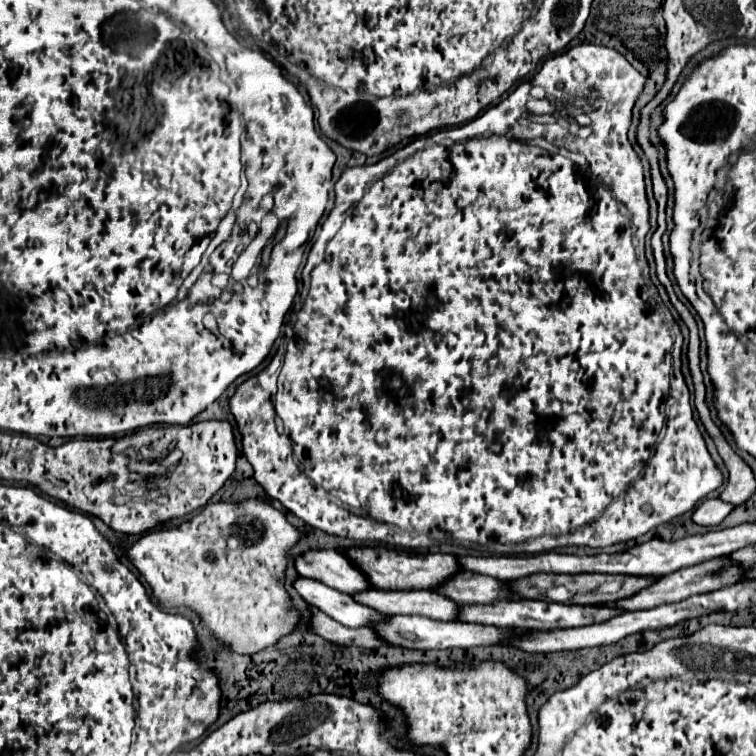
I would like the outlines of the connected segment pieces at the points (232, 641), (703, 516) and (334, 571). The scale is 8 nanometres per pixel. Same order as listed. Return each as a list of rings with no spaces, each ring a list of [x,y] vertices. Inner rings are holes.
[[[242,499],[242,501],[218,501],[218,503],[212,503],[212,505],[206,505],[198,515],[190,517],[188,521],[180,523],[178,527],[170,527],[170,529],[158,529],[158,531],[148,531],[146,535],[142,535],[138,541],[134,541],[132,545],[126,547],[126,557],[130,559],[130,563],[140,571],[140,575],[146,579],[146,583],[150,585],[154,597],[160,601],[160,605],[164,609],[178,609],[178,607],[188,607],[192,609],[200,619],[202,623],[210,629],[210,633],[214,635],[214,639],[224,647],[228,649],[230,653],[234,655],[256,655],[260,651],[264,651],[266,647],[272,647],[276,645],[284,635],[290,635],[302,621],[302,613],[292,605],[292,597],[290,593],[284,589],[284,573],[286,573],[286,567],[288,567],[288,553],[292,551],[292,547],[300,541],[300,531],[288,523],[286,515],[278,509],[274,509],[270,503],[266,501],[260,501],[260,499]],[[214,539],[240,539],[240,543],[220,543],[220,541],[214,541]]]
[[[720,497],[718,499],[708,499],[694,511],[692,519],[698,525],[710,527],[710,525],[718,525],[732,509],[734,509],[734,505],[728,503],[728,501],[722,501]]]
[[[310,551],[296,559],[296,571],[302,577],[316,579],[336,591],[356,595],[370,589],[368,577],[340,551]]]

